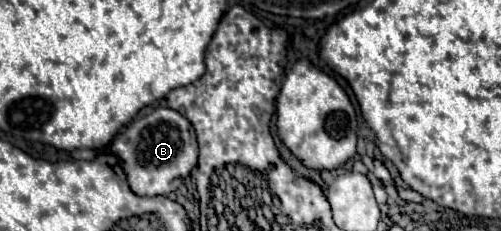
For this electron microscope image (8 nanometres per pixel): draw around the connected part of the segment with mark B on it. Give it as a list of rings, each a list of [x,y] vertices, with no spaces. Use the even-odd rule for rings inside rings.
[[[158,107],[150,115],[132,121],[110,145],[110,153],[122,159],[122,169],[126,173],[132,193],[140,197],[168,195],[172,181],[178,177],[188,177],[196,167],[198,145],[192,125],[178,111],[168,107]]]

